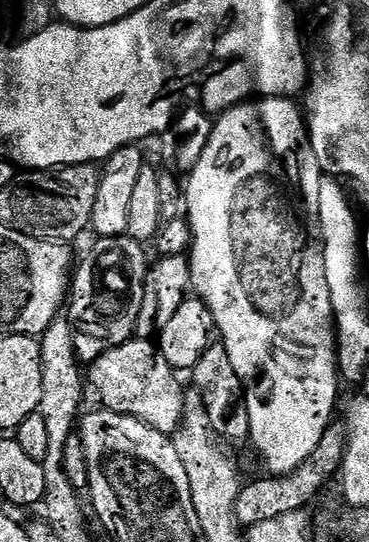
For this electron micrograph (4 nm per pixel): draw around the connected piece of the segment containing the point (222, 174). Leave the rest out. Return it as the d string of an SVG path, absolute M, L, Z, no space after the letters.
M264 97L261 99L251 99L241 105L236 105L232 109L227 109L221 114L222 118L217 118L214 121L214 134L208 143L208 147L204 147L204 155L200 155L200 163L196 163L196 167L189 170L188 177L190 182L184 185L184 194L186 197L186 211L188 220L190 222L190 230L194 232L194 244L188 254L190 263L190 274L192 276L192 285L196 290L197 296L205 301L206 305L214 313L215 324L218 326L220 332L221 344L226 346L228 351L228 359L232 359L232 367L236 367L236 375L240 375L242 386L246 389L246 406L248 407L248 419L250 420L250 441L252 445L258 448L258 453L262 456L262 461L267 465L269 472L274 475L289 475L294 473L306 460L312 455L312 451L316 451L316 447L320 443L320 437L324 435L324 431L330 424L334 413L334 404L338 401L338 385L340 386L340 374L338 372L338 351L336 348L336 326L334 324L334 308L332 307L332 299L328 291L328 275L326 274L326 267L324 265L324 251L322 250L322 227L318 216L320 215L320 187L324 180L322 174L323 162L320 160L318 154L313 147L308 132L307 122L304 120L304 113L301 108L294 106L295 102L288 97Z

